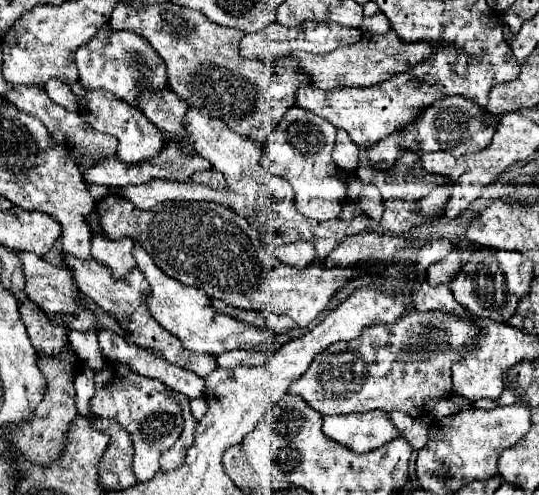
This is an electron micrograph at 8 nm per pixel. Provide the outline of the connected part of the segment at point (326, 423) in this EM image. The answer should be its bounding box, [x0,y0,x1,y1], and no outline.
[323,411,399,453]

